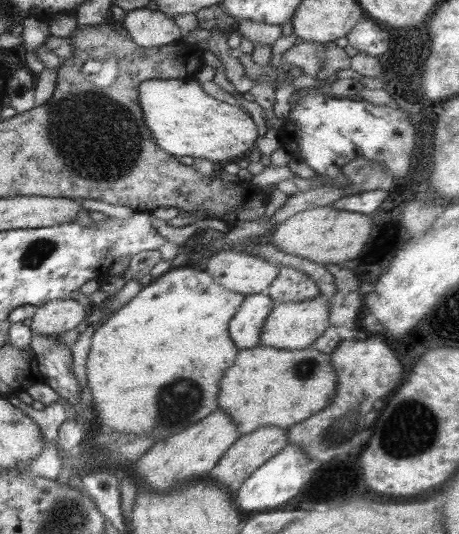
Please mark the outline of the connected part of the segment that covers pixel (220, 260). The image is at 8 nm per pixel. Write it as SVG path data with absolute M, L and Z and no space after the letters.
M222 250L208 255L206 270L227 290L244 295L263 293L279 274L279 267L238 250Z

